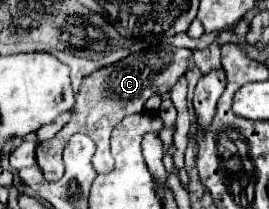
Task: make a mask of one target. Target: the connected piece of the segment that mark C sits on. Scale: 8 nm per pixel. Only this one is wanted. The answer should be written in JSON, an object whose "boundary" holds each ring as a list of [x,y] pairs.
{"boundary":[[[158,45],[158,47],[146,47],[138,53],[130,53],[128,57],[120,59],[114,65],[102,67],[88,77],[82,79],[80,91],[76,93],[76,103],[72,107],[70,121],[48,141],[38,143],[36,147],[36,159],[38,165],[48,181],[58,181],[64,173],[62,163],[62,149],[66,147],[68,139],[74,133],[86,133],[96,143],[96,153],[92,157],[92,165],[98,173],[108,173],[114,167],[114,159],[110,155],[110,133],[112,129],[128,115],[138,113],[144,109],[144,103],[148,97],[168,93],[172,85],[188,71],[188,59],[190,49],[178,49],[174,45]]]}

